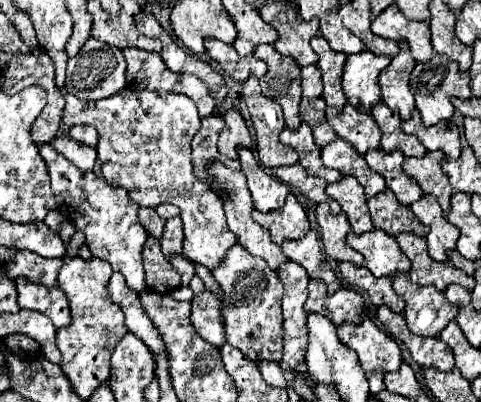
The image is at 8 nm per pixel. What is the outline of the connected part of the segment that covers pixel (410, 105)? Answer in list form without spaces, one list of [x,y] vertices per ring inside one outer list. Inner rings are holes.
[[[400,42],[400,52],[392,58],[390,66],[380,72],[378,78],[382,100],[388,108],[396,110],[402,120],[410,118],[410,112],[414,110],[414,96],[410,92],[410,72],[414,64],[416,62],[410,56],[408,44]]]

